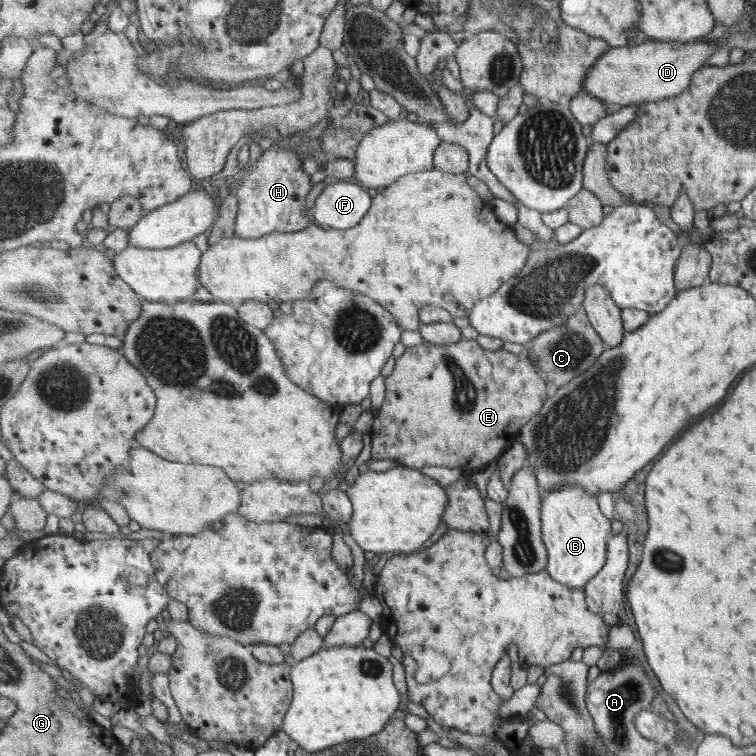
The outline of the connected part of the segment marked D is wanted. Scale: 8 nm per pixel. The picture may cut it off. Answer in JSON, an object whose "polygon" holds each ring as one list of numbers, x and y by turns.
{"polygon":[[647,41,631,48,627,47,613,47,608,50,608,53,589,69,588,77,584,78,584,93,589,93,599,100,603,100,605,104,614,107,626,107,631,105,638,105,642,102,657,102,663,99,670,98,679,93,684,93,691,85,691,79,695,75,697,69,701,65,707,64,707,56,710,56,714,50,718,48,715,42,660,42]]}

